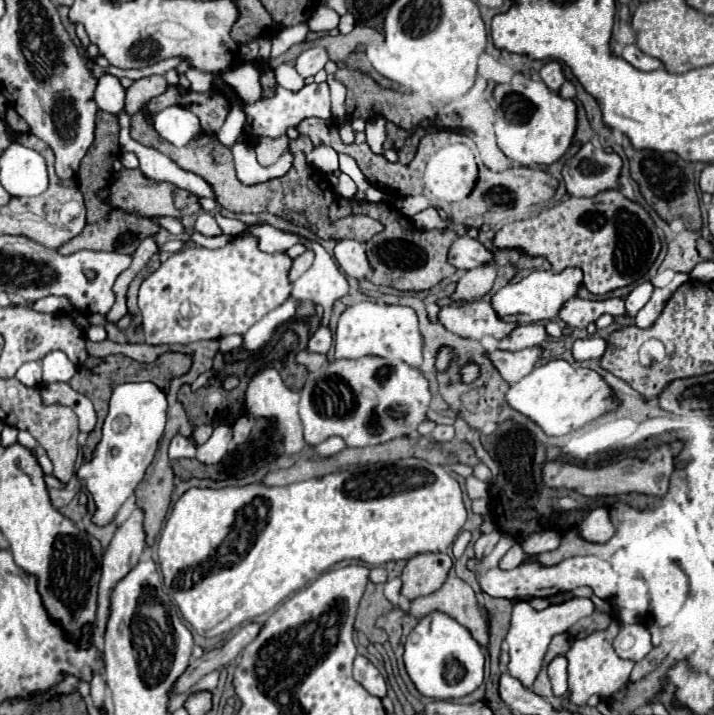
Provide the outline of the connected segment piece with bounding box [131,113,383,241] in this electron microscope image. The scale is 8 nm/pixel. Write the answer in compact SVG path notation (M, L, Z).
M137 113L135 117L131 117L131 137L135 141L139 141L141 145L159 149L161 153L171 157L177 165L181 165L183 169L205 177L211 183L213 191L217 193L219 203L233 213L269 211L269 213L279 215L285 221L311 229L319 239L333 239L333 241L343 241L343 239L369 241L373 235L383 231L383 225L367 215L345 217L339 221L329 219L327 209L329 209L329 201L331 201L331 183L329 183L327 175L323 175L321 171L315 171L313 167L309 167L305 163L305 149L313 149L311 139L307 135L299 135L297 139L289 141L289 151L293 153L295 159L293 159L293 167L283 177L277 177L277 179L271 179L265 183L255 183L255 185L245 185L239 181L239 177L235 173L231 149L221 145L215 135L199 135L185 147L175 147L171 143L165 143L165 139L161 139L157 135L157 131L143 119L143 115Z

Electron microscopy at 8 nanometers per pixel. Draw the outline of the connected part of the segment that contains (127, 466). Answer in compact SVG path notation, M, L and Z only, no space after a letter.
M123 383L113 389L109 413L103 423L103 437L91 453L91 459L77 471L79 479L85 483L85 489L93 495L95 525L103 527L111 523L119 507L133 495L137 483L143 479L165 429L165 411L165 393L155 383Z

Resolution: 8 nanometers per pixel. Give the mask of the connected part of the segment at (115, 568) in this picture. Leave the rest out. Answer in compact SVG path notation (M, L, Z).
M135 509L129 519L117 527L105 555L103 555L103 577L99 583L99 609L97 609L97 627L99 633L105 631L105 621L109 615L109 591L113 589L113 583L123 579L141 559L147 537L143 529L145 513L143 509Z

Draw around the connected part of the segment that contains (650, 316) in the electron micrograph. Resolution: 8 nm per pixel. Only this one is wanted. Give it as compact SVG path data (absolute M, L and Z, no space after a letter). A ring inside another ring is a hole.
M677 273L675 279L673 279L667 287L655 289L655 291L653 291L653 297L649 299L649 303L647 303L647 305L637 313L637 317L635 317L637 327L651 327L651 325L657 321L657 317L661 315L667 299L669 299L669 297L673 295L673 291L675 291L681 283L685 283L685 281L689 281L689 275L687 275L687 273Z

